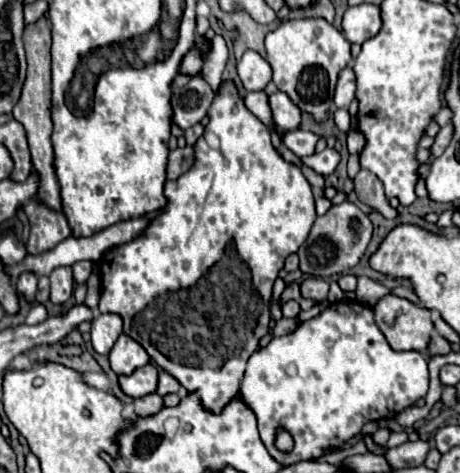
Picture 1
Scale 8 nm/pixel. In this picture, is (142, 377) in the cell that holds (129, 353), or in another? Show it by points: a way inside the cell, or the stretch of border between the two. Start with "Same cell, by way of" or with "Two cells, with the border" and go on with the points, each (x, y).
Two cells, with the border (118, 376), (132, 374), (135, 370), (137, 370), (137, 368), (142, 368), (143, 366), (146, 366), (148, 363), (150, 363)

